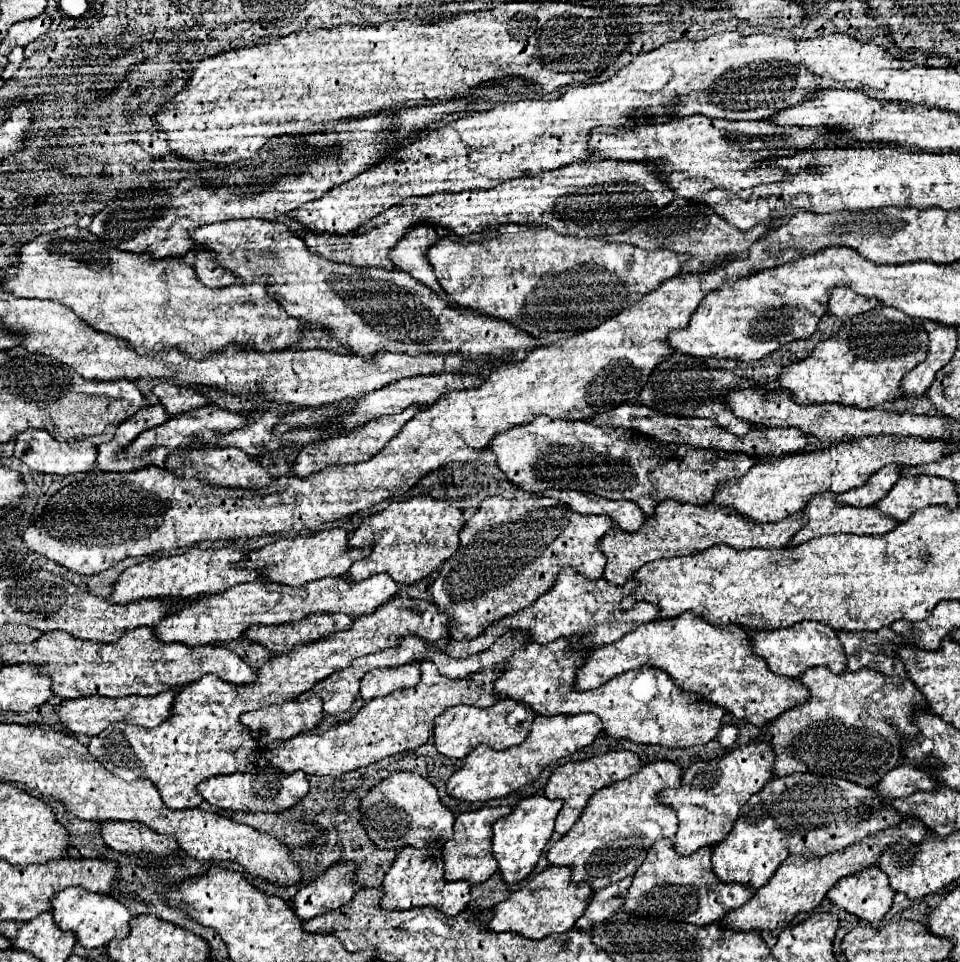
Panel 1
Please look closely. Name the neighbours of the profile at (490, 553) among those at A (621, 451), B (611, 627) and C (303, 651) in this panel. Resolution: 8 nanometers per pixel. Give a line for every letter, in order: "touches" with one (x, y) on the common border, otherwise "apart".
A: touches (531, 493)
B: touches (544, 594)
C: touches (443, 614)

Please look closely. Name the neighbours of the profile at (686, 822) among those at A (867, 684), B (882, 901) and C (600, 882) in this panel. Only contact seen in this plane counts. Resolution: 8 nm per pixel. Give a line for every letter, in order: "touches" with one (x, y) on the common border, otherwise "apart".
A: touches (773, 752)
B: apart
C: touches (668, 806)

